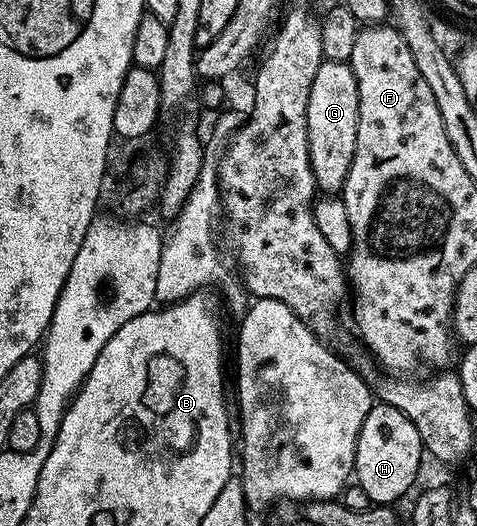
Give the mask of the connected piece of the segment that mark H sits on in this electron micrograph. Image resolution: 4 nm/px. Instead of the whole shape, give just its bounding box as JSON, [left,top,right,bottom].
[354,402,425,505]

